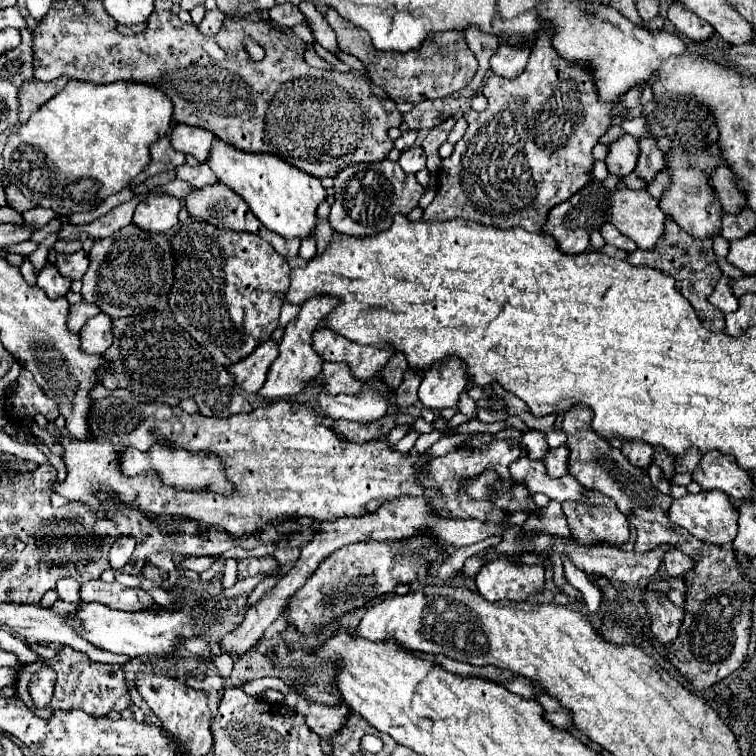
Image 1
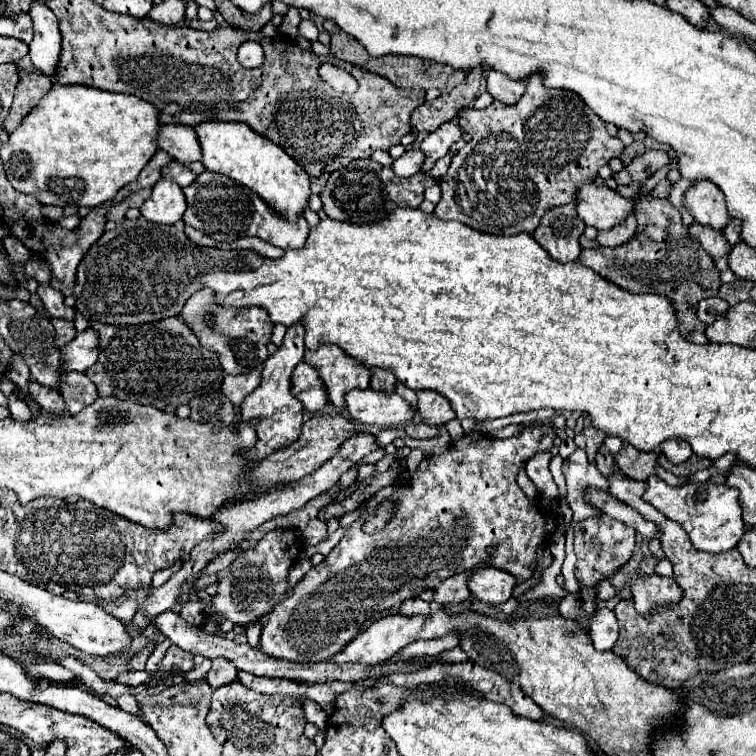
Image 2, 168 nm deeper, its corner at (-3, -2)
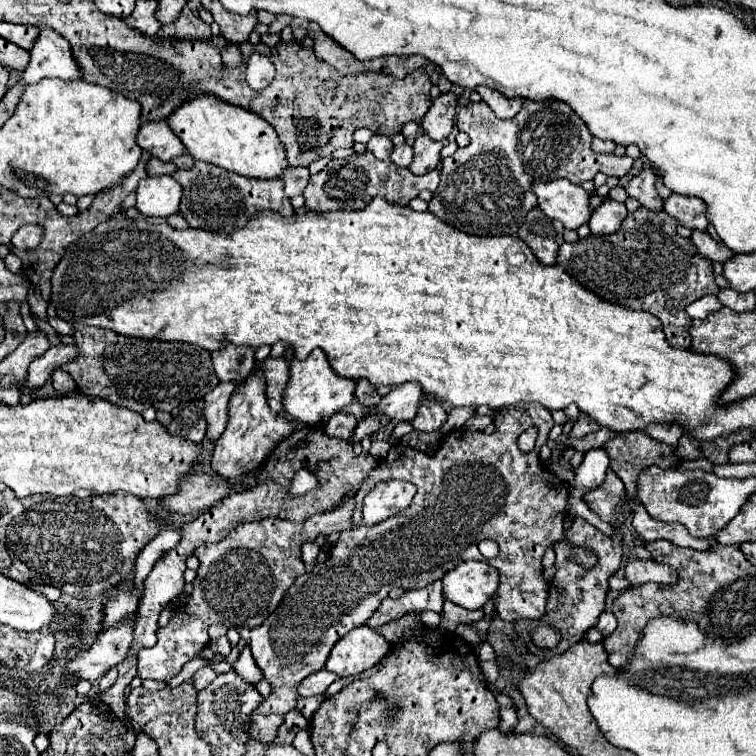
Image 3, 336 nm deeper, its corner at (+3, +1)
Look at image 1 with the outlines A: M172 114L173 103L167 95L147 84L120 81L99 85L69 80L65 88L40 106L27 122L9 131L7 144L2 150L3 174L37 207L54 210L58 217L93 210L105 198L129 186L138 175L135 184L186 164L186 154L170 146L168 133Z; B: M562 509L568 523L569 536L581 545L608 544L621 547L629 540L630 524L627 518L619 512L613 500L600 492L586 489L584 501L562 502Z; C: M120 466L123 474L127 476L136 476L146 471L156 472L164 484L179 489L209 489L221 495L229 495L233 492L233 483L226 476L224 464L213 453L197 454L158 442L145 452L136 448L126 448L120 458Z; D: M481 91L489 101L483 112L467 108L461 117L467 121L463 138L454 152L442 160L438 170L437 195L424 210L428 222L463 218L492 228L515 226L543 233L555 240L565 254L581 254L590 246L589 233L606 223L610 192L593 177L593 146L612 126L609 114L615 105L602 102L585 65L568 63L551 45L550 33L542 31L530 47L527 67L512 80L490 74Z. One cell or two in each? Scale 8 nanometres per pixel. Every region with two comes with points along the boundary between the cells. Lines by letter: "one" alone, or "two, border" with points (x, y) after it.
A: two, border (167, 135), (165, 134), (157, 139), (148, 148), (149, 160), (137, 174)
B: one
C: one
D: two, border (594, 179), (567, 199), (557, 203), (548, 212), (541, 229), (542, 232)

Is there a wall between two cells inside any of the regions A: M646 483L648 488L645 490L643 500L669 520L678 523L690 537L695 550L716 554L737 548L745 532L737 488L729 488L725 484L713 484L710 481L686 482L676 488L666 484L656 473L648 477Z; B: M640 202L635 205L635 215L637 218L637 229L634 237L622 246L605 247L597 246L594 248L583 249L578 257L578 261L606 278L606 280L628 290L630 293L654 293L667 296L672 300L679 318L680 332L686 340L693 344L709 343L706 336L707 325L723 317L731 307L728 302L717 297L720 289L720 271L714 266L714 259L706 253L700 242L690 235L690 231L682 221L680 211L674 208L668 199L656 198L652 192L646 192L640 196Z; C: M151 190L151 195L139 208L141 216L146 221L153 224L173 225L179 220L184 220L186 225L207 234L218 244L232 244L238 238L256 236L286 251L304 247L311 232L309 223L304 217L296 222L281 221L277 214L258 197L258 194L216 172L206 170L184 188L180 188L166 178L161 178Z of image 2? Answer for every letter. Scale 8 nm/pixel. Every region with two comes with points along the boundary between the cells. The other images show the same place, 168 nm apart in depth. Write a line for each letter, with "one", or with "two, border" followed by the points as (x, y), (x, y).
A: one
B: two, border (716, 297), (704, 297), (697, 305), (697, 316), (706, 325)
C: two, border (183, 188), (182, 193), (186, 202), (182, 215), (183, 219)

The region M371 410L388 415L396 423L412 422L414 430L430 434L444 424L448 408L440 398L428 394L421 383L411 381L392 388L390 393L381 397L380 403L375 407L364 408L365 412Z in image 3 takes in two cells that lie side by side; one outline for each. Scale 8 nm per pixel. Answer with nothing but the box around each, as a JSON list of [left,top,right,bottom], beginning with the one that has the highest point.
[[364,381,443,423],[412,399,448,434]]

